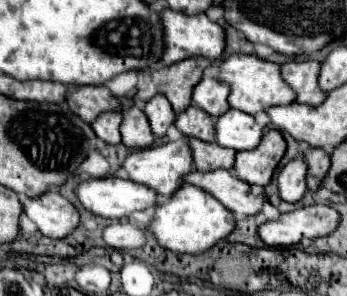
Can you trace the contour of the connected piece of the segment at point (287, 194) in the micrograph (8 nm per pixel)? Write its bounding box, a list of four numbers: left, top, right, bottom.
[278,158,306,202]

